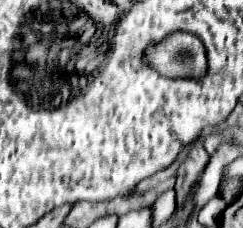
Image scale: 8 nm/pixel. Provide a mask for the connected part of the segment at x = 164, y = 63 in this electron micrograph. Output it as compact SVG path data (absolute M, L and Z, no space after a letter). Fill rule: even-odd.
M170 33L164 41L150 45L142 59L168 79L200 79L208 69L204 43L190 33ZM180 55L188 61L178 61Z

